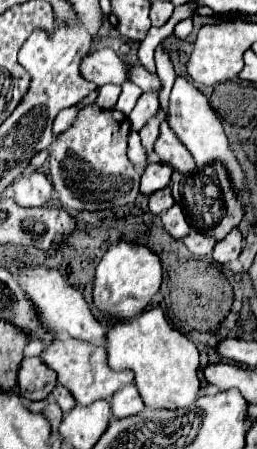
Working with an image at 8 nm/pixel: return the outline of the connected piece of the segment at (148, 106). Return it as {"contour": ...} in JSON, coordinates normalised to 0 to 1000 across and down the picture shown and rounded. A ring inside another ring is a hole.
{"contour":[[[607,203],[553,207],[537,229],[529,229],[529,238],[498,256],[498,265],[514,274],[514,287],[537,292],[537,283],[553,283],[615,247],[615,238],[623,238],[623,229],[615,229],[615,207]]]}

